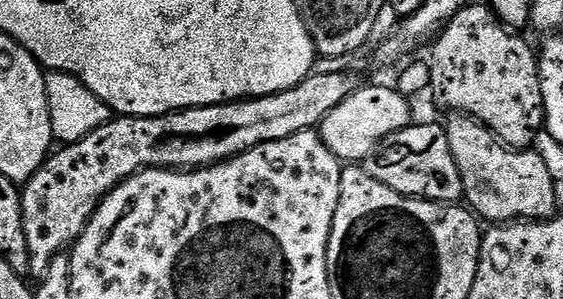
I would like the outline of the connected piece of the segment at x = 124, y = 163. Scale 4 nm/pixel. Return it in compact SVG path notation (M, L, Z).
M348 70L314 72L295 84L295 88L262 98L173 110L150 118L117 116L103 124L103 128L95 128L95 132L83 136L83 140L62 145L61 151L50 153L39 172L21 190L29 274L44 276L53 257L66 253L85 231L98 204L131 175L140 170L200 170L259 144L287 140L295 132L317 130L331 108L339 108L347 96L359 89L353 76Z

